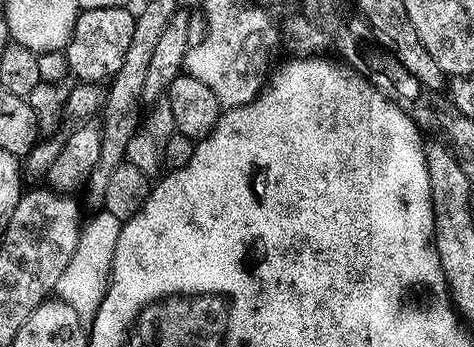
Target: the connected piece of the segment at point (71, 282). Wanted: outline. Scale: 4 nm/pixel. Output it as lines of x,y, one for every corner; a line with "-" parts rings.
97,210
94,215
83,220
78,246
74,249
74,257
66,265
62,277
58,277
54,295
85,323
91,324
92,318
98,313
98,305
102,303
102,297
108,292
108,280
112,277
112,262
114,261
114,249
118,245
118,237
122,221
114,217
109,211

